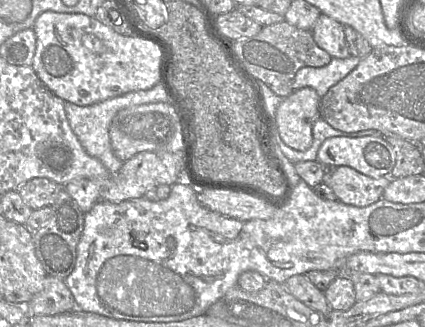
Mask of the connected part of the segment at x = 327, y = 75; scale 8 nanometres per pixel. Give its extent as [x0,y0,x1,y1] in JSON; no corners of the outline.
[292,58,360,98]

